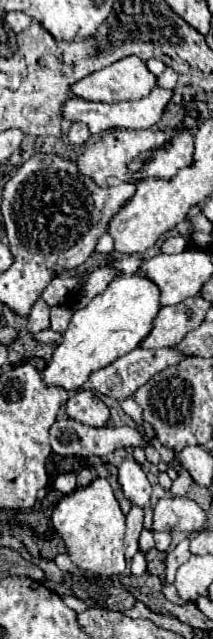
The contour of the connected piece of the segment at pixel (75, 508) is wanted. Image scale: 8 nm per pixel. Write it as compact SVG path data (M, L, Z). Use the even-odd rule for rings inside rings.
M105 477L93 479L87 487L79 487L65 495L53 509L53 529L61 535L67 545L71 561L85 571L95 575L121 575L127 567L123 555L125 535L125 513L115 499L113 487Z

